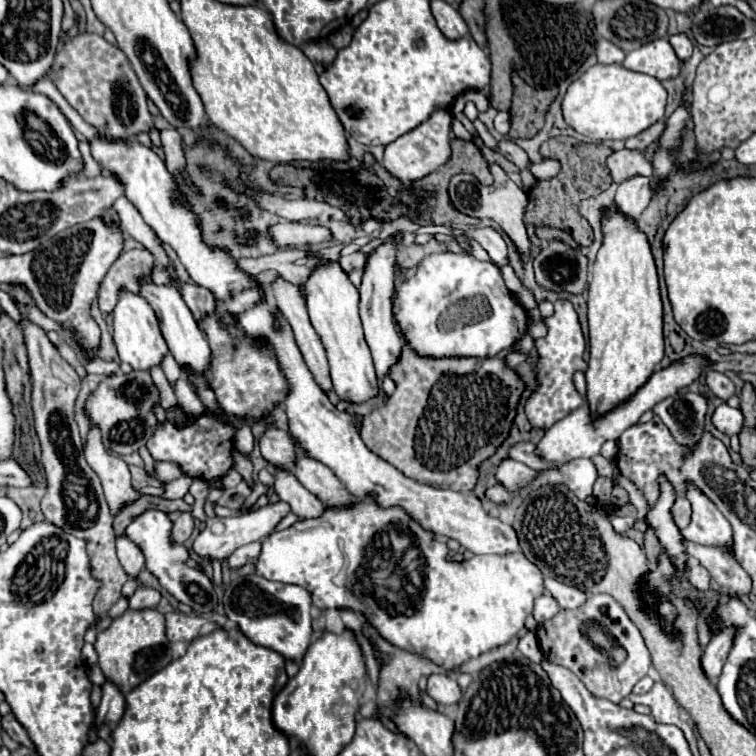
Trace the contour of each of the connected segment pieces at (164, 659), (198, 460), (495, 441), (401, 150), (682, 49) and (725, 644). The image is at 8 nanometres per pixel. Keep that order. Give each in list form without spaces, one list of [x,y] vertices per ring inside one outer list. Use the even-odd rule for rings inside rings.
[[[126,610],[120,618],[112,620],[108,630],[98,634],[94,648],[106,680],[116,684],[122,694],[134,690],[142,680],[148,680],[172,660],[170,642],[164,632],[164,616],[158,610]]]
[[[202,414],[198,418],[188,416],[188,422],[184,426],[172,426],[172,422],[164,420],[158,422],[154,436],[146,442],[146,448],[150,456],[158,462],[172,462],[180,466],[180,470],[190,478],[202,478],[202,480],[220,480],[230,468],[232,468],[232,448],[234,448],[234,434],[236,428],[224,420],[220,420],[216,414]]]
[[[404,344],[402,360],[390,370],[390,376],[396,382],[396,390],[386,406],[364,416],[360,432],[364,444],[374,454],[394,464],[404,476],[410,476],[420,484],[452,488],[468,494],[476,484],[478,464],[492,456],[506,440],[524,382],[506,368],[502,358],[420,358],[410,352],[408,344]]]
[[[442,108],[442,110],[434,110],[430,114],[428,120],[424,120],[422,124],[418,124],[414,130],[402,134],[400,138],[396,138],[394,142],[390,142],[386,146],[386,152],[384,152],[384,162],[386,168],[398,176],[400,180],[406,180],[406,182],[414,182],[418,178],[424,178],[428,176],[432,170],[440,168],[442,164],[446,164],[450,160],[450,124],[452,124],[452,114]]]
[[[674,34],[674,36],[668,36],[668,40],[670,40],[670,44],[676,50],[676,54],[682,60],[688,60],[692,56],[692,40],[686,34]]]
[[[728,626],[728,628],[720,630],[718,634],[714,634],[712,640],[708,642],[708,646],[704,648],[702,668],[706,668],[706,676],[710,676],[710,680],[716,680],[720,676],[720,670],[734,644],[734,638],[736,638],[736,628]]]

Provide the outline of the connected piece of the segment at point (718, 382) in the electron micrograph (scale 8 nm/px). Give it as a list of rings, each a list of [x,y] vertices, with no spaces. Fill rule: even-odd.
[[[708,370],[706,372],[706,384],[720,400],[728,400],[734,396],[734,384],[726,374],[720,374],[716,370]]]

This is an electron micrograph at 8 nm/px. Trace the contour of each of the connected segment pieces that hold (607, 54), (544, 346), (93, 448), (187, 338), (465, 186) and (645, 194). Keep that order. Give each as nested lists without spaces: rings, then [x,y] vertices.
[[[598,36],[596,40],[596,56],[600,64],[614,64],[614,62],[620,64],[624,60],[624,52],[602,36]]]
[[[568,300],[554,302],[554,314],[544,318],[544,324],[548,328],[546,336],[538,338],[534,342],[536,350],[538,350],[536,390],[528,396],[528,400],[524,404],[528,422],[540,430],[548,430],[554,422],[566,418],[568,412],[572,412],[580,406],[582,398],[574,388],[572,376],[574,376],[574,372],[586,372],[586,368],[588,368],[588,364],[582,358],[586,342],[582,340],[582,328],[580,328],[578,314],[576,314],[574,306]]]
[[[90,428],[88,444],[84,448],[84,454],[86,454],[88,466],[102,480],[106,502],[110,504],[112,514],[116,514],[124,504],[128,504],[128,502],[132,502],[132,500],[136,500],[140,496],[160,496],[163,493],[162,487],[147,486],[140,491],[132,488],[128,464],[122,458],[112,456],[110,452],[106,452],[106,448],[102,448],[98,428]]]
[[[140,278],[140,296],[146,298],[146,302],[152,306],[152,310],[156,312],[156,318],[160,322],[160,330],[162,336],[170,348],[170,352],[174,354],[176,362],[188,364],[190,368],[194,368],[196,372],[202,372],[208,368],[210,364],[210,346],[206,344],[206,338],[202,336],[202,332],[196,326],[196,320],[192,316],[192,312],[186,308],[180,292],[172,286],[172,284],[154,284],[152,278]]]
[[[498,164],[492,166],[492,176],[494,176],[492,186],[480,186],[480,182],[472,174],[456,174],[456,176],[452,176],[450,186],[448,186],[450,202],[462,214],[468,214],[468,216],[474,216],[474,218],[480,218],[480,220],[482,218],[494,220],[506,232],[506,236],[510,236],[516,250],[520,252],[522,264],[526,264],[528,262],[528,252],[530,252],[530,240],[528,240],[526,226],[524,226],[522,218],[524,218],[524,210],[526,210],[526,204],[528,204],[528,196],[526,196],[526,192],[522,188],[518,188],[508,178],[508,174]]]
[[[636,174],[618,184],[614,204],[616,204],[616,208],[622,208],[622,212],[626,212],[626,216],[630,216],[632,220],[638,220],[638,216],[650,202],[650,196],[652,196],[650,178]]]

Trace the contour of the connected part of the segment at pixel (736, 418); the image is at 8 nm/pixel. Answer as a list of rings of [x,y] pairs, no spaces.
[[[722,402],[722,404],[714,410],[714,414],[712,414],[712,424],[714,424],[720,432],[732,436],[732,434],[738,434],[738,432],[740,432],[740,428],[742,428],[742,424],[744,424],[744,418],[742,418],[742,412],[740,412],[740,410],[730,408],[726,402]]]

